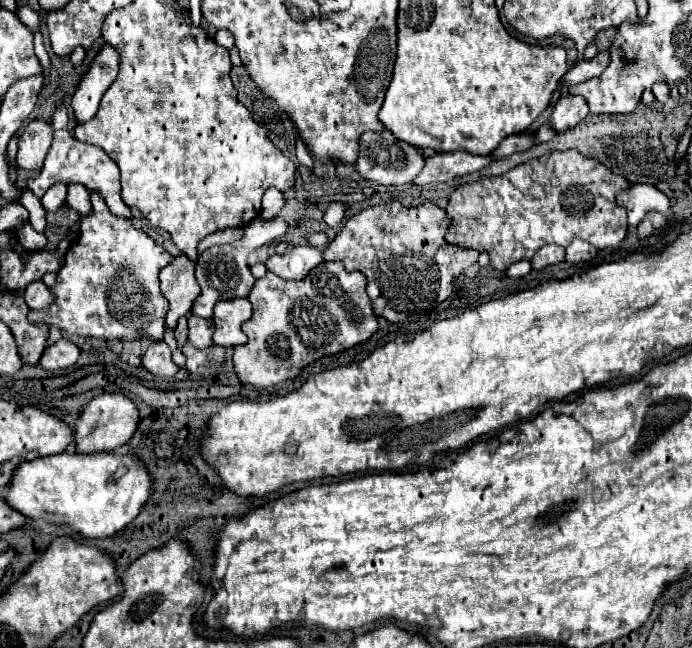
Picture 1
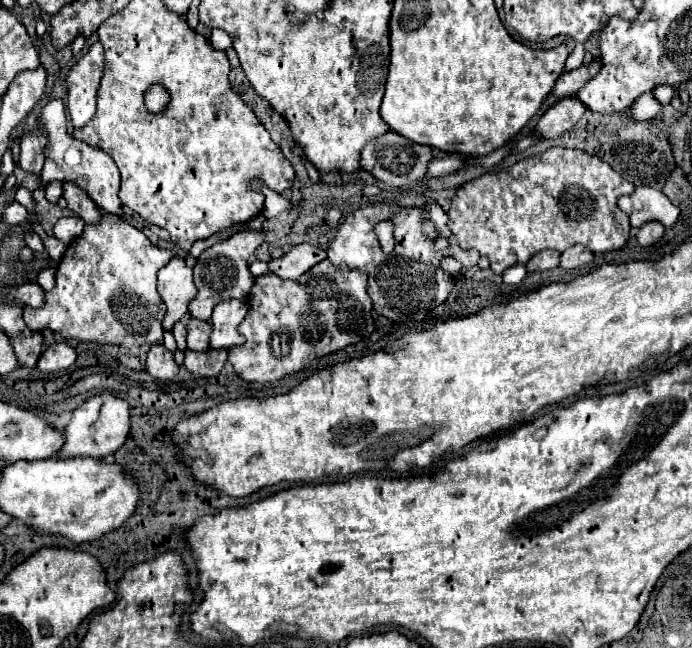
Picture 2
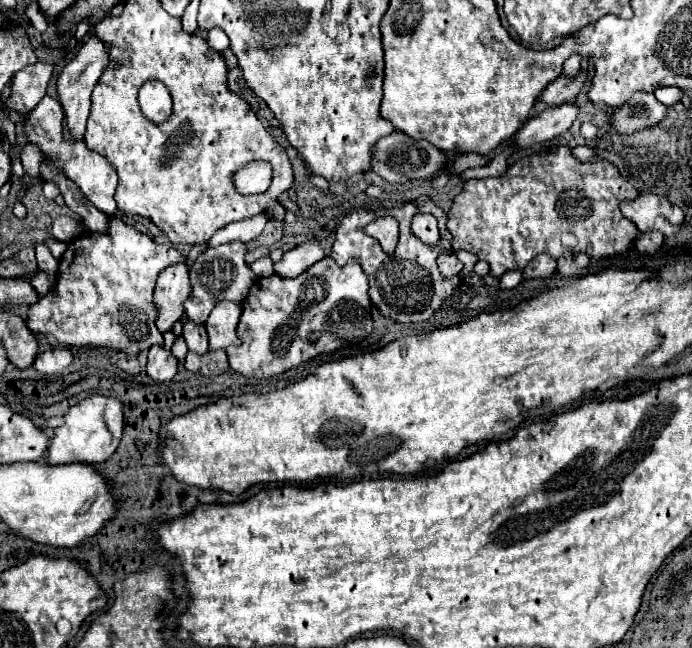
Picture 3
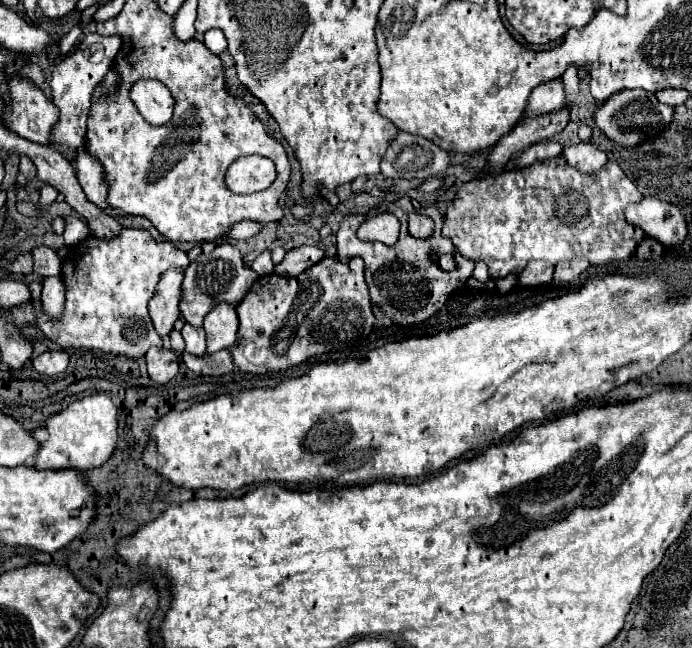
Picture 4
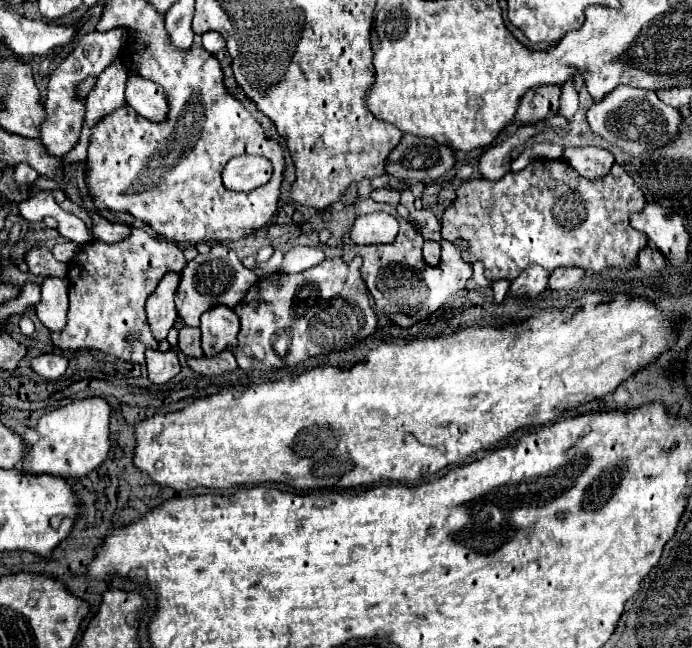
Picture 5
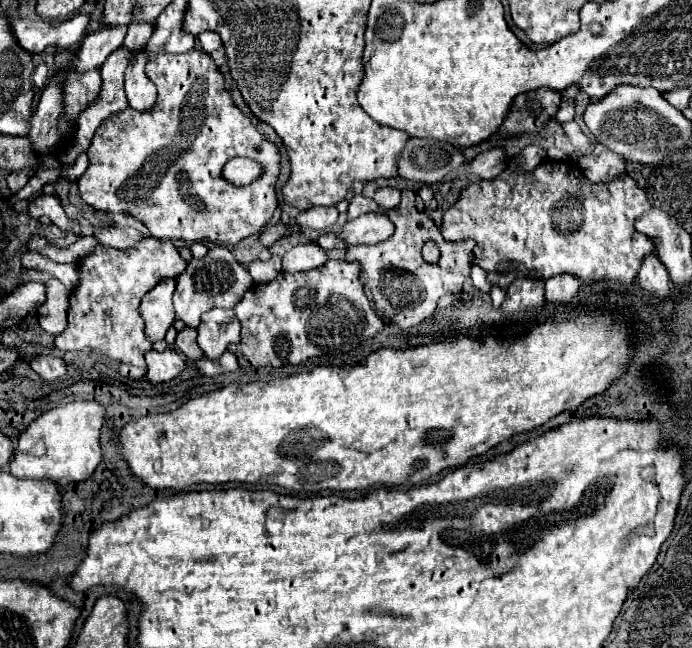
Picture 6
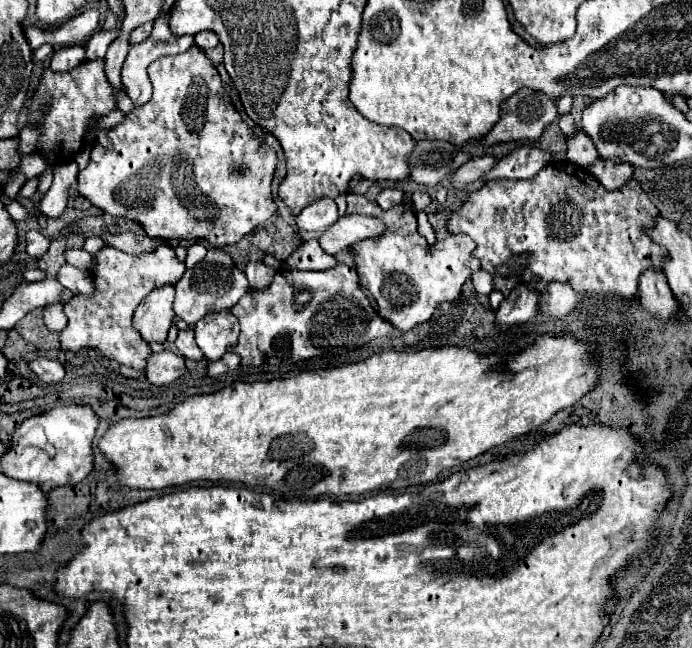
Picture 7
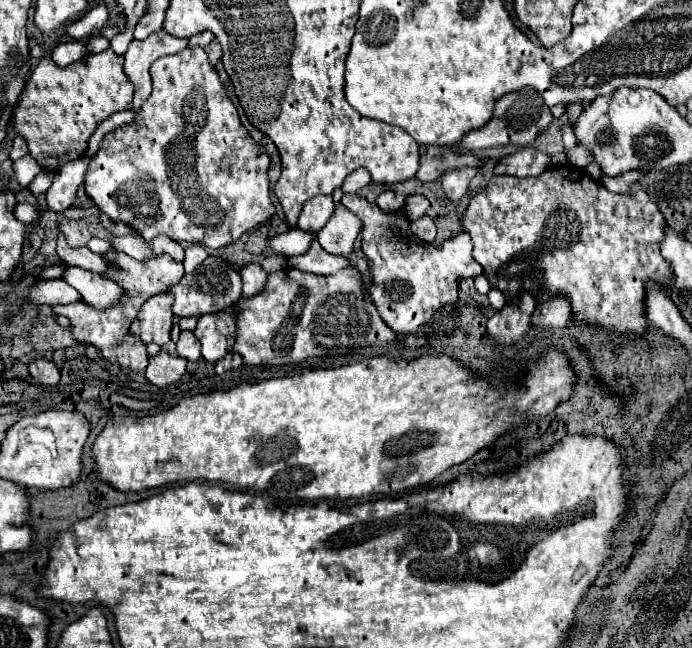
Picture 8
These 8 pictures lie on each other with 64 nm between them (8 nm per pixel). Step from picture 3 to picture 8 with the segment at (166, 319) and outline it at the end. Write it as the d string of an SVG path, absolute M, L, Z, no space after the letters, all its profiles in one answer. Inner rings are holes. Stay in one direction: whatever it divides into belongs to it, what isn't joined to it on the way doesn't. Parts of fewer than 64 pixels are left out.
M156 294L148 298L136 320L130 326L130 332L138 336L144 344L156 342L158 346L164 346L170 342L170 330L172 330L172 294Z

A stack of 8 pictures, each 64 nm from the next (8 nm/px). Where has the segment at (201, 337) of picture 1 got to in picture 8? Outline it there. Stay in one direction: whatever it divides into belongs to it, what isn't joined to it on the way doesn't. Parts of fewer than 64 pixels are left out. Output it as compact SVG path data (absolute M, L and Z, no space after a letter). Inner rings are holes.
M188 330L182 332L180 340L176 342L176 348L178 348L178 354L186 360L192 360L192 362L200 360L200 342L192 332L188 332Z

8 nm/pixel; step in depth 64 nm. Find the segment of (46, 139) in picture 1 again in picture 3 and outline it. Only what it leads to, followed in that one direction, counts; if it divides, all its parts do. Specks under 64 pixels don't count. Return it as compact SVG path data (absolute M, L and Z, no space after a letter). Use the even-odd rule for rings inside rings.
M26 144L22 150L22 166L28 172L28 176L38 178L38 168L40 168L40 148L34 144Z

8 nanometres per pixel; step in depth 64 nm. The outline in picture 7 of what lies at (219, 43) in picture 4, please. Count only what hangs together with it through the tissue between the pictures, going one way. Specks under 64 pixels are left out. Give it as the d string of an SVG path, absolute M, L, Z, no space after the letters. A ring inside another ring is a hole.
M198 32L196 36L194 36L194 44L196 46L200 46L202 50L206 50L206 48L214 48L216 44L218 44L218 36L214 34L214 32Z

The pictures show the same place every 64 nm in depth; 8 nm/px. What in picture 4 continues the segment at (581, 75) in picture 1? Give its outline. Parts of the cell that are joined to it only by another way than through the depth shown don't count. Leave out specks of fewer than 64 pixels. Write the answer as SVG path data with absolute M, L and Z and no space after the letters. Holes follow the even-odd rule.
M560 80L540 84L532 90L524 116L542 116L564 108L564 86Z

